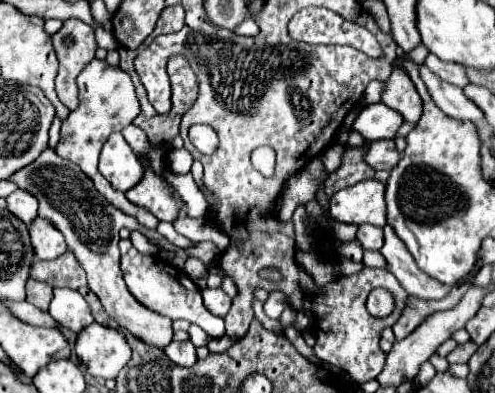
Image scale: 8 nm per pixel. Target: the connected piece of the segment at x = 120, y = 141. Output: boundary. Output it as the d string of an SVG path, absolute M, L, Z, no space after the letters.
M113 133L103 145L99 157L99 171L107 181L111 181L115 189L123 193L137 185L143 177L143 165L139 163L139 157L127 145L121 133Z

